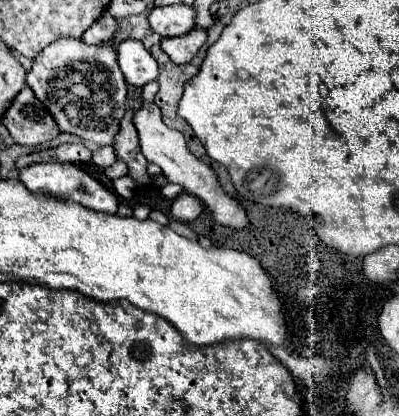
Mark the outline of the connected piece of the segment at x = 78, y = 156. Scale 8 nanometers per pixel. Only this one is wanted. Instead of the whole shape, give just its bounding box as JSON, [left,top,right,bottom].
[51,145,91,163]

